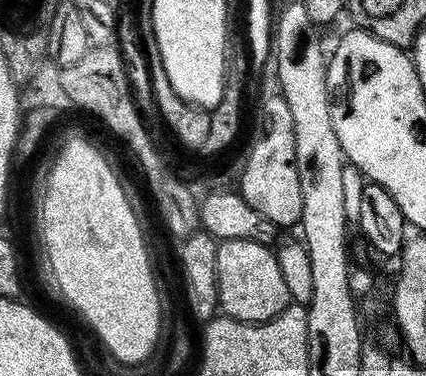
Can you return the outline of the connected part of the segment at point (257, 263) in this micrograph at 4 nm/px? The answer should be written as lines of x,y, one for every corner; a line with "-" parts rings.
221,240
217,243
217,290
223,315
244,324
265,324
285,312
290,303
275,251
254,240

